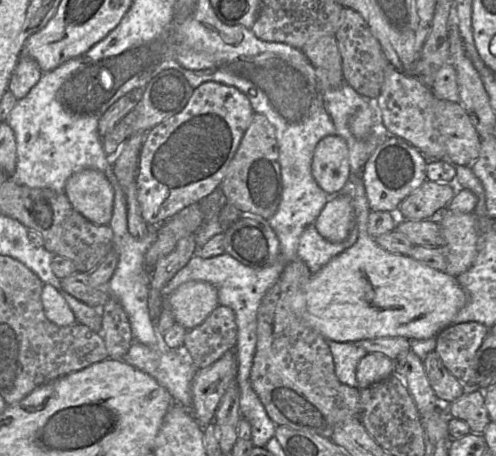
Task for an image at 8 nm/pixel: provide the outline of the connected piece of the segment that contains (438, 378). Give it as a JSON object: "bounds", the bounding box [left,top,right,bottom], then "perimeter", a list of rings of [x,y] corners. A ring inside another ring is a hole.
{"bounds":[423,351,466,404],"perimeter":[[[432,351],[426,356],[423,365],[439,402],[451,404],[466,393],[466,387],[448,371],[436,351]]]}

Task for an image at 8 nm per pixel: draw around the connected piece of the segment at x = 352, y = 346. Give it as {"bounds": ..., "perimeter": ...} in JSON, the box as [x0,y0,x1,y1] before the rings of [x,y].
{"bounds":[327,340,368,388],"perimeter":[[[327,340],[331,351],[335,374],[341,383],[359,388],[356,378],[356,368],[359,361],[368,353],[353,342],[336,342]]]}

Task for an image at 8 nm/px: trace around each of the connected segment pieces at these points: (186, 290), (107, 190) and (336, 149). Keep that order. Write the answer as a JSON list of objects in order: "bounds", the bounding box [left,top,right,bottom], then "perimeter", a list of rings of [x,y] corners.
[{"bounds":[167,281,219,330],"perimeter":[[[189,281],[175,289],[167,299],[176,323],[190,330],[201,324],[219,305],[218,292],[206,281]]]},{"bounds":[65,169,114,223],"perimeter":[[[84,169],[74,173],[66,182],[65,194],[74,210],[92,223],[110,223],[114,191],[102,172]]]},{"bounds":[312,135,349,196],"perimeter":[[[328,135],[318,142],[312,158],[312,175],[330,196],[349,190],[349,150],[342,137]]]}]

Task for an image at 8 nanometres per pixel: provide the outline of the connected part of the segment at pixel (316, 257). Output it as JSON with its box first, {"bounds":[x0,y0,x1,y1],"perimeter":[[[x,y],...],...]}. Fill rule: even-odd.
{"bounds":[297,224,358,275],"perimeter":[[[310,224],[300,236],[297,258],[306,264],[312,275],[317,273],[332,258],[352,247],[357,239],[358,228],[356,225],[344,241],[331,243],[318,233],[314,224]]]}

